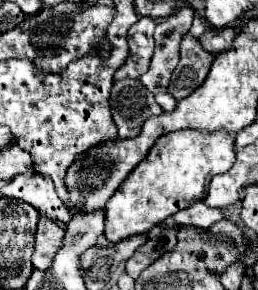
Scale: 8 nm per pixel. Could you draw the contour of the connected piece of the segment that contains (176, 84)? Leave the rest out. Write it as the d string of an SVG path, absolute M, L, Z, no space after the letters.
M188 32L182 40L180 64L176 66L176 72L172 72L168 92L176 100L182 100L188 94L192 94L206 80L212 60L214 56L210 52L204 52L200 40Z

